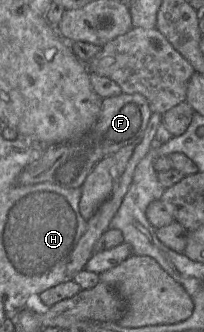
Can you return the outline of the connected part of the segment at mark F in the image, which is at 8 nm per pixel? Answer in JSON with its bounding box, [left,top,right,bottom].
[18,93,152,189]

